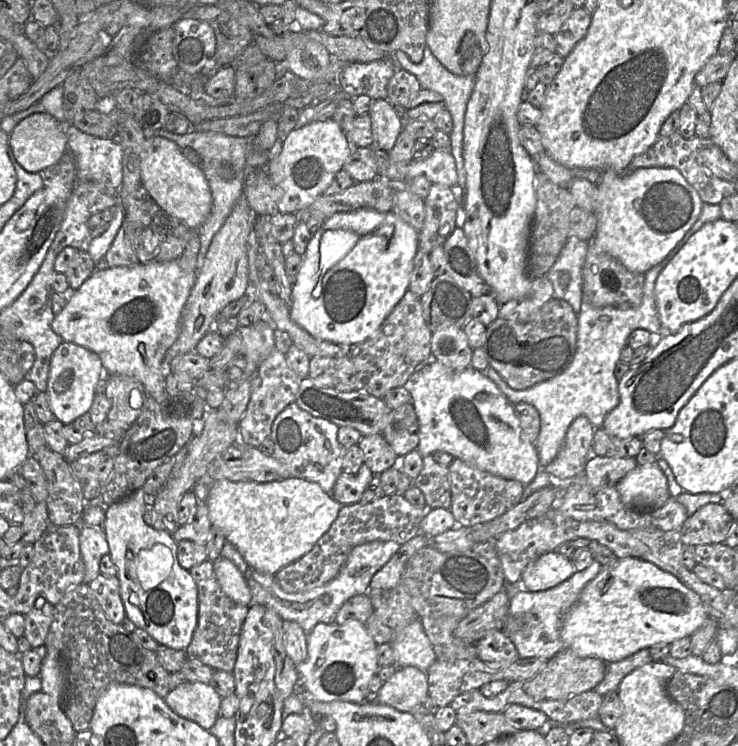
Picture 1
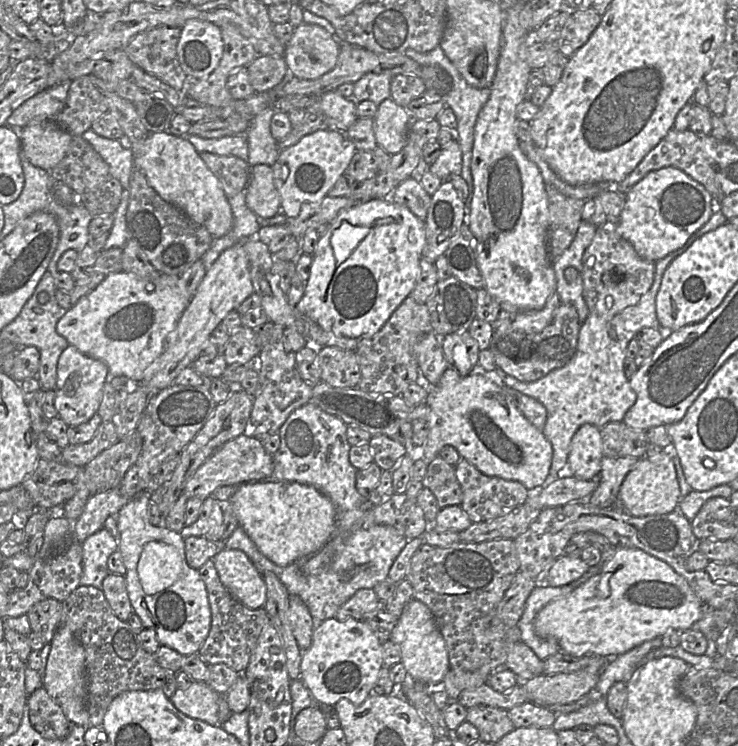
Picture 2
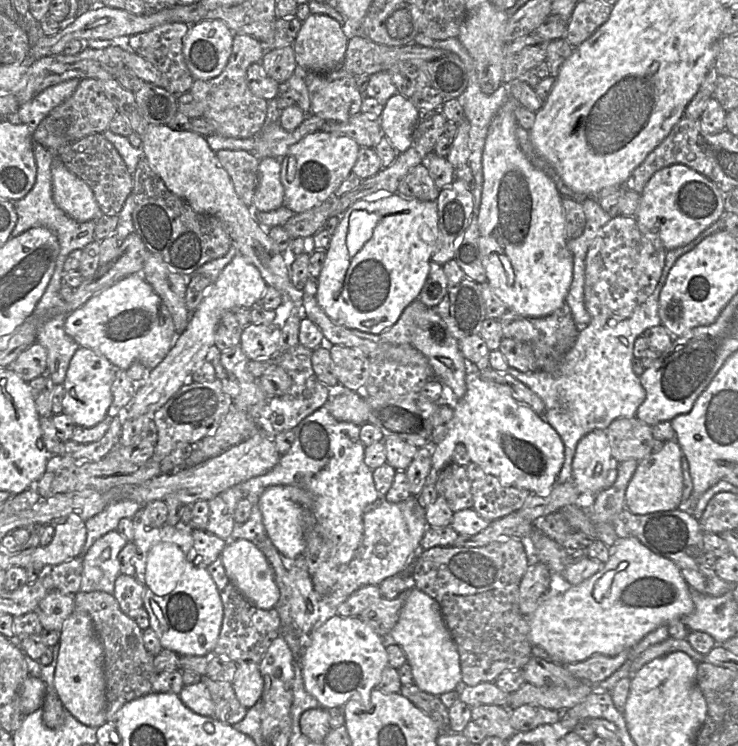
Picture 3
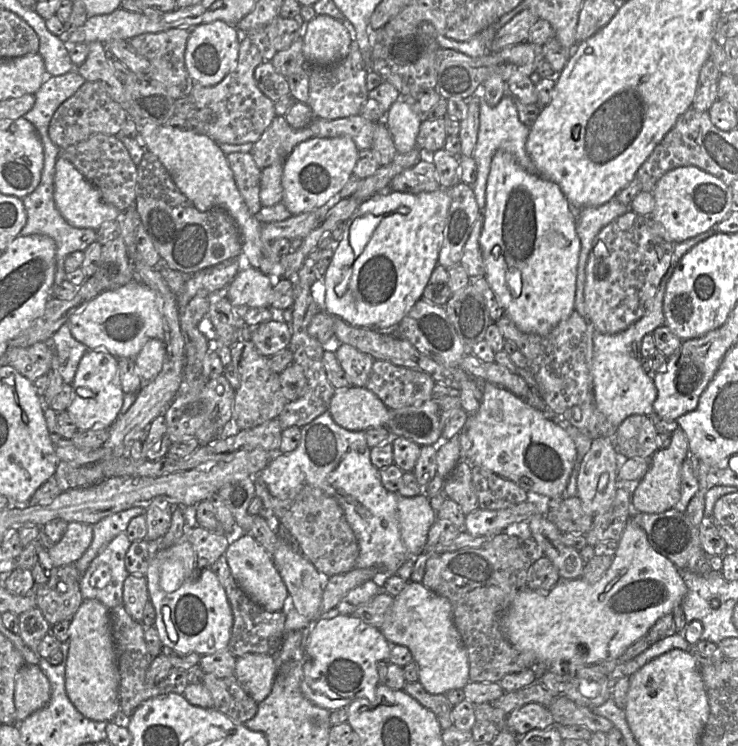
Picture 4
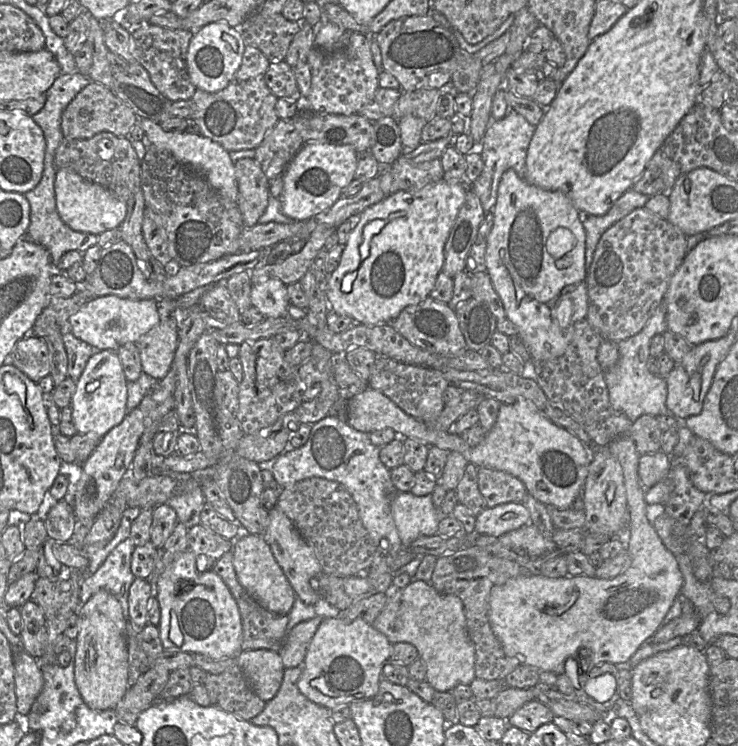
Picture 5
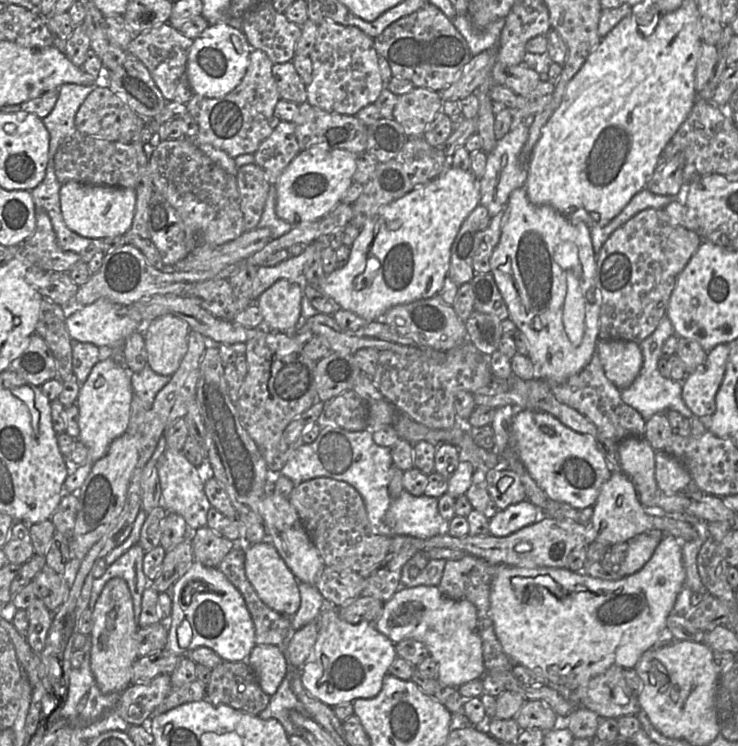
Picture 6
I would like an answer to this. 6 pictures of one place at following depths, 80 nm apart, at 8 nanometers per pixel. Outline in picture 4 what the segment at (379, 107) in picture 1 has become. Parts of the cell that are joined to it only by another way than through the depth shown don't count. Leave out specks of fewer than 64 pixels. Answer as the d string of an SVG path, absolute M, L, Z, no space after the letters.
M404 99L394 102L385 113L383 121L388 127L398 154L405 154L416 147L421 125L418 114Z

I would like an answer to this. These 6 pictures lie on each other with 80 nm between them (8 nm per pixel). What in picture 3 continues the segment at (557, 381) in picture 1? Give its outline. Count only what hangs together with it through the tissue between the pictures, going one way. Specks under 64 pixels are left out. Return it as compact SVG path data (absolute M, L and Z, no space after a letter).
M698 236L688 244L667 252L665 266L654 292L628 319L618 322L615 326L598 324L592 319L589 325L579 332L574 346L566 354L557 374L540 371L524 373L514 368L509 368L504 372L525 384L540 397L546 406L546 411L543 414L545 420L557 431L563 441L564 462L558 474L557 483L564 483L571 480L572 461L575 449L577 443L583 436L596 429L606 430L610 423L618 418L631 418L636 416L637 409L646 398L646 391L640 382L639 376L635 374L632 368L634 343L647 329L661 325L658 311L659 296L669 271L681 255L692 250L702 240L703 236Z

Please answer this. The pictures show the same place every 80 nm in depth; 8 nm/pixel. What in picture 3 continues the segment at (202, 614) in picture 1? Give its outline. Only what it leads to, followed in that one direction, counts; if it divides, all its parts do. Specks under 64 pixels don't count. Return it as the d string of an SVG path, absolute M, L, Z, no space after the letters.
M220 557L210 564L207 571L213 578L223 603L223 622L212 655L225 655L236 663L251 661L259 663L272 641L281 634L281 620L273 609L260 609L249 602L226 574Z

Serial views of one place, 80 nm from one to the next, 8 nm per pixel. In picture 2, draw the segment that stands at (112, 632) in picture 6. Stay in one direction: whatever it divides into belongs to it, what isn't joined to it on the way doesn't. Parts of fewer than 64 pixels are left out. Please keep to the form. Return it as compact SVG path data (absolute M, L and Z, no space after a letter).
M60 626L49 645L50 651L42 678L43 687L61 707L71 723L91 726L90 715L86 706L86 655L83 646L68 626Z

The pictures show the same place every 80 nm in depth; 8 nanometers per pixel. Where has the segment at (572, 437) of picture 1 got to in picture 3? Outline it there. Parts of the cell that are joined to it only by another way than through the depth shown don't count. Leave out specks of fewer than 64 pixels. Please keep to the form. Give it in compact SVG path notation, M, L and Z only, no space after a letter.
M596 429L577 443L572 461L572 481L584 496L593 496L605 489L606 478L617 460L611 455L607 434Z

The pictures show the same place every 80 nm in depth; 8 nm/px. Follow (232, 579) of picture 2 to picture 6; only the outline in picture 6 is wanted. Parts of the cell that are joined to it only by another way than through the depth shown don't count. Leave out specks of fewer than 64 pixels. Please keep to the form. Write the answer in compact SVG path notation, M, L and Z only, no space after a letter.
M270 542L244 544L245 572L262 601L271 609L288 617L294 615L301 604L298 581L277 549Z

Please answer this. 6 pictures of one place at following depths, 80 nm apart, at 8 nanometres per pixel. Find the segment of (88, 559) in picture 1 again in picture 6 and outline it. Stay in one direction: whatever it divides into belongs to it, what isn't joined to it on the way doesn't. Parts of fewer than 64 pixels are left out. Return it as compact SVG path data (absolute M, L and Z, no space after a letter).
M137 544L127 550L115 562L108 565L105 573L93 581L88 609L94 609L105 585L111 579L120 577L127 582L129 587L134 605L134 618L139 629L139 619L142 611L142 594L144 590L151 585L150 579L143 571L145 553L146 551Z

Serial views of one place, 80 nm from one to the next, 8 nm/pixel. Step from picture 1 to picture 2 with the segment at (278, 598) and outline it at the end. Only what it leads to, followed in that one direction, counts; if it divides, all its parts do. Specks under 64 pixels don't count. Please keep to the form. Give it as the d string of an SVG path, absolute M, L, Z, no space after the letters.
M373 525L350 535L334 554L328 567L318 574L307 574L301 569L303 562L278 566L265 557L242 527L233 531L225 541L225 548L242 550L257 570L273 572L287 588L290 595L299 596L307 605L316 625L336 617L340 607L360 589L372 589L387 579L389 570L409 540L390 525Z

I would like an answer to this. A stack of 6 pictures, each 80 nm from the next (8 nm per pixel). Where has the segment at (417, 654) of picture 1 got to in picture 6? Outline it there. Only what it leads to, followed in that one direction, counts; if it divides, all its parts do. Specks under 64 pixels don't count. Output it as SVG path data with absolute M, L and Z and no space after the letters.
M436 586L401 587L384 603L374 627L397 644L405 639L422 642L438 664L437 679L445 686L459 687L485 673L482 640L476 609L467 600L449 598Z

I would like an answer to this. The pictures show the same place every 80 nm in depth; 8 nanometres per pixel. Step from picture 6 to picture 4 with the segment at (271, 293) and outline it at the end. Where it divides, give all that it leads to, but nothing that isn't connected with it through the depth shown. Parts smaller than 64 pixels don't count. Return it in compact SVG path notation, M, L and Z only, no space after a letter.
M244 266L226 287L232 306L269 307L274 277L251 266Z

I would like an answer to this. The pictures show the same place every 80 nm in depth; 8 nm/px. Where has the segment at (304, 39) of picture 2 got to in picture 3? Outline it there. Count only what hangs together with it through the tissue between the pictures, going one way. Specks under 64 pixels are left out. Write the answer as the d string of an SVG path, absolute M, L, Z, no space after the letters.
M310 14L302 22L292 44L297 66L306 73L327 74L341 67L347 48L348 38L339 22L327 15Z

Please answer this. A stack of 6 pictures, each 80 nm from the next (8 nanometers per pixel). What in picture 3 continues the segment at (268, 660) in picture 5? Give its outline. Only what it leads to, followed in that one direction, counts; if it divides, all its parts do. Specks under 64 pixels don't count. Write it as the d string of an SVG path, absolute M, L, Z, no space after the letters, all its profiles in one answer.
M251 661L237 663L237 671L231 683L239 702L246 708L260 701L264 680L258 663Z

